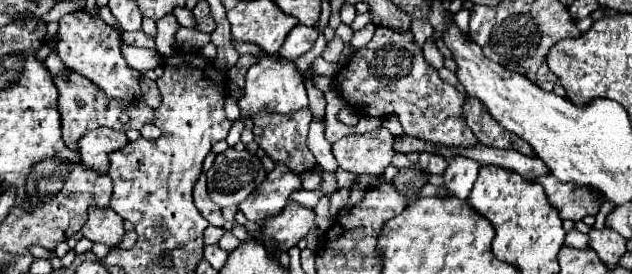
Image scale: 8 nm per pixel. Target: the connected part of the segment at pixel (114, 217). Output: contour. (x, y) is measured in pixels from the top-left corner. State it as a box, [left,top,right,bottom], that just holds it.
[82,208,124,248]

